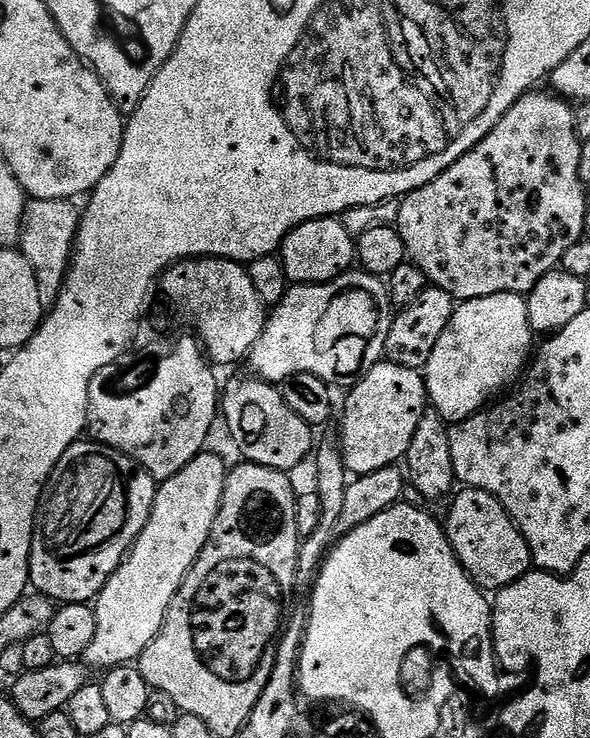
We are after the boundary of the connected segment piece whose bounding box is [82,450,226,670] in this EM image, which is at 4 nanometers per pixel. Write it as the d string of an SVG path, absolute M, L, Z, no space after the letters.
M205 450L199 456L195 456L182 470L178 470L178 474L174 474L157 487L154 506L150 510L150 518L142 534L138 534L138 538L132 543L132 549L124 557L118 570L114 570L104 589L95 598L94 639L90 641L90 646L86 646L82 657L83 663L89 669L109 670L120 665L131 665L139 661L146 646L154 642L158 630L162 630L162 622L166 618L170 602L176 597L186 574L194 566L198 554L210 538L210 530L214 526L214 518L222 502L225 475L223 458L215 456L211 450Z

